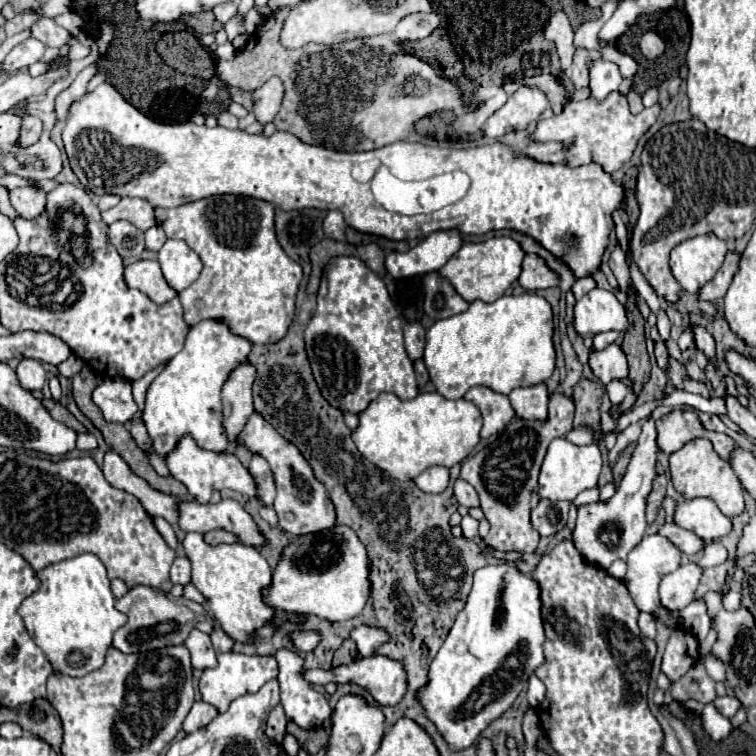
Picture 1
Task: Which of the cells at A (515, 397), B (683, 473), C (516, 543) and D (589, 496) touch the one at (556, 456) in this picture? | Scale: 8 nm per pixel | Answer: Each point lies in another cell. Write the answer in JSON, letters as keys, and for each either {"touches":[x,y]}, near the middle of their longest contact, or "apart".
{"A":"apart","B":"apart","C":{"touches":[542,461]},"D":{"touches":[583,490]}}

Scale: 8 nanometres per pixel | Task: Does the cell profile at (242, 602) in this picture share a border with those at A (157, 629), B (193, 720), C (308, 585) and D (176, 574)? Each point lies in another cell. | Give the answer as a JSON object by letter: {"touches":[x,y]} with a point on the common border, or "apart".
{"A":{"touches":[209,613]},"B":"apart","C":{"touches":[261,593]},"D":{"touches":[190,567]}}

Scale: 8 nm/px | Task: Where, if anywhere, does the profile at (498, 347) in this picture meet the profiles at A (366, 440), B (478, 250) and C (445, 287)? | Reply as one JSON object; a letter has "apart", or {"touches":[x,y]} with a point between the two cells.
{"A":{"touches":[447,397]},"B":{"touches":[488,301]},"C":{"touches":[452,315]}}

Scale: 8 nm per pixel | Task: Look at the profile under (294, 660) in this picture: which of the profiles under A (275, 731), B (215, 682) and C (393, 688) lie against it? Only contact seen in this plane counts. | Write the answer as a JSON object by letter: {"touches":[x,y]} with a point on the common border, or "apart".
{"A":{"touches":[284,712]},"B":{"touches":[277,665]},"C":{"touches":[307,679]}}

